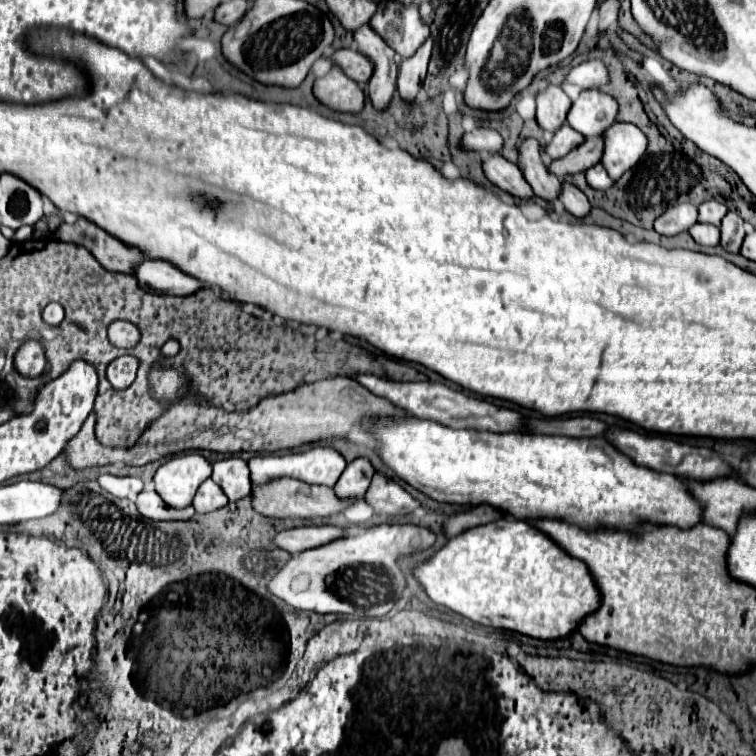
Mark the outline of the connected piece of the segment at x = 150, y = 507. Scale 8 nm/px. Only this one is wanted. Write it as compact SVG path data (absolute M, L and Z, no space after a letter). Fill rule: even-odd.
M142 491L136 497L136 507L138 513L148 517L148 519L166 519L166 521L176 521L176 519L190 519L194 515L194 507L184 507L184 509L172 509L168 507L156 491Z

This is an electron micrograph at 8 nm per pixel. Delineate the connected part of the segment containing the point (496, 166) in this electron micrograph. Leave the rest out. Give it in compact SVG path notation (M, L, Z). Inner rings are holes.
M498 153L488 155L484 159L482 167L484 167L484 173L486 173L488 181L498 185L502 191L506 191L506 193L510 193L518 199L532 199L534 197L532 187L524 179L518 165L506 161L502 155L498 155Z

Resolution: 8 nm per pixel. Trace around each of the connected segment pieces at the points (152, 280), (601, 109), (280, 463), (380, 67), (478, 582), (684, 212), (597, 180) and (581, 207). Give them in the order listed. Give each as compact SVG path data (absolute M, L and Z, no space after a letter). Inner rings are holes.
M146 259L138 269L134 269L134 277L138 277L138 285L142 285L142 289L150 289L150 293L190 295L202 287L198 279L188 277L166 261Z
M586 89L578 95L568 111L568 123L572 129L582 133L586 139L602 135L618 115L618 103L612 95L600 89Z
M314 447L310 451L302 451L302 453L288 453L288 455L256 455L248 461L248 467L250 467L250 479L256 483L256 485L262 485L270 479L278 479L278 477L294 477L294 479L302 479L306 483L312 483L312 485L326 485L326 487L334 487L336 481L340 479L344 467L346 467L346 461L344 457L330 449L330 447Z
M370 25L360 27L354 33L354 41L358 45L358 51L364 57L370 57L374 65L374 73L366 85L366 93L372 101L372 105L378 111L384 111L396 91L396 75L398 75L398 65L396 65L396 53L378 37Z
M512 517L448 539L430 561L414 567L414 575L434 603L474 623L510 629L542 641L570 637L582 617L598 609L598 587L586 565L562 551L534 525Z
M678 203L654 221L654 231L672 237L682 231L688 231L696 223L696 217L698 217L698 209L692 203Z
M600 163L594 165L594 167L590 167L590 169L586 171L586 181L592 185L592 189L602 189L602 191L610 189L612 183L614 183L614 181L608 177L606 169L604 169Z
M562 183L562 193L560 193L560 201L564 203L564 207L578 219L584 219L590 211L592 205L588 201L588 197L574 185L570 183Z

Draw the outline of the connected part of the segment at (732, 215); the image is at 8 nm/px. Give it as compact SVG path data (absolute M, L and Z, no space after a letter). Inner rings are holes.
M728 211L720 223L720 245L728 253L738 253L744 241L744 221L736 211Z

